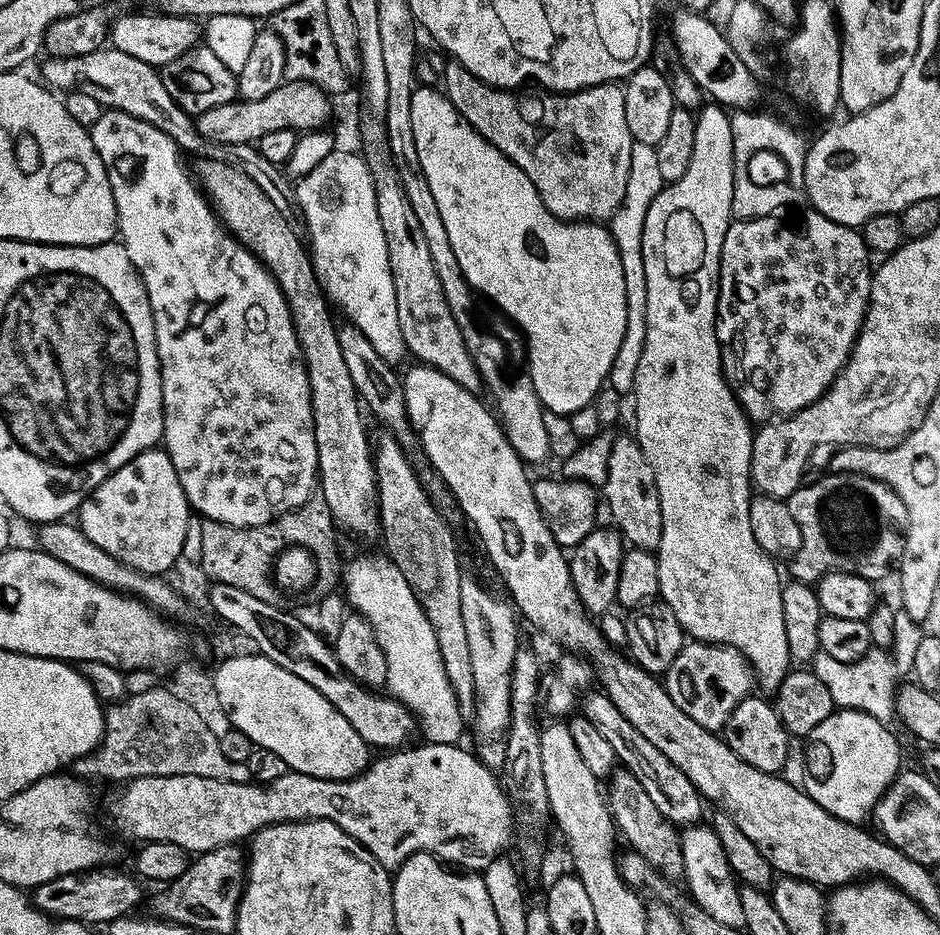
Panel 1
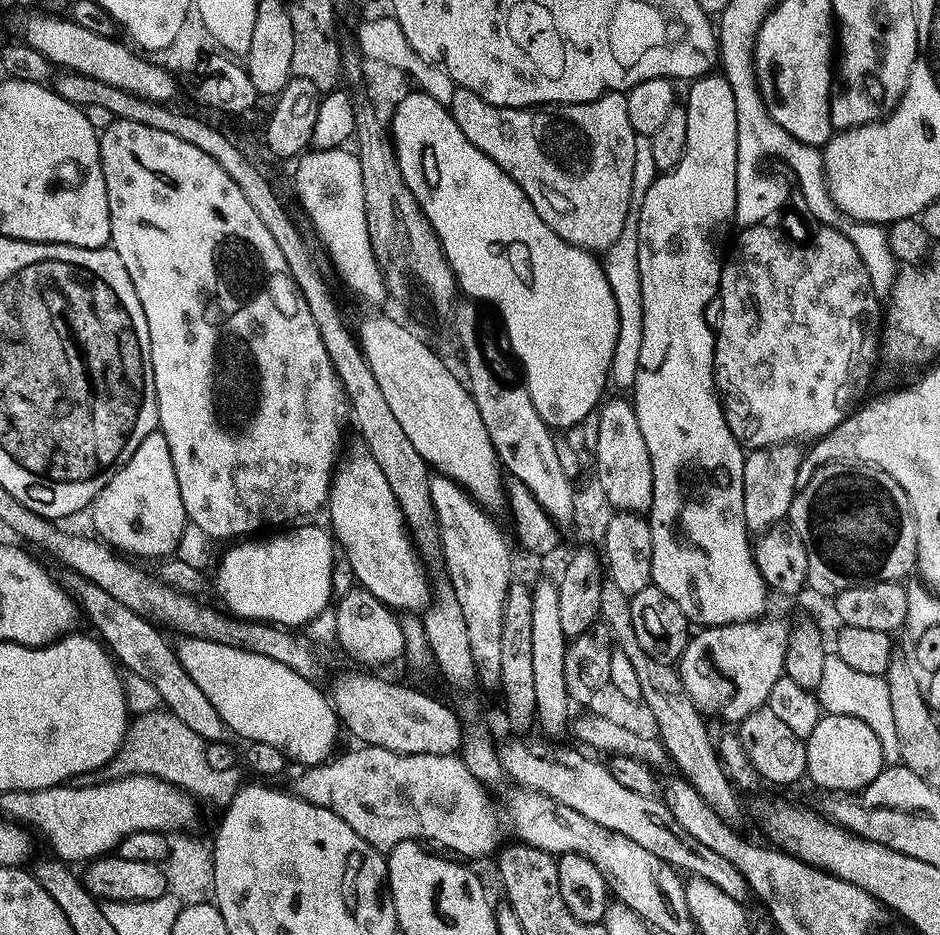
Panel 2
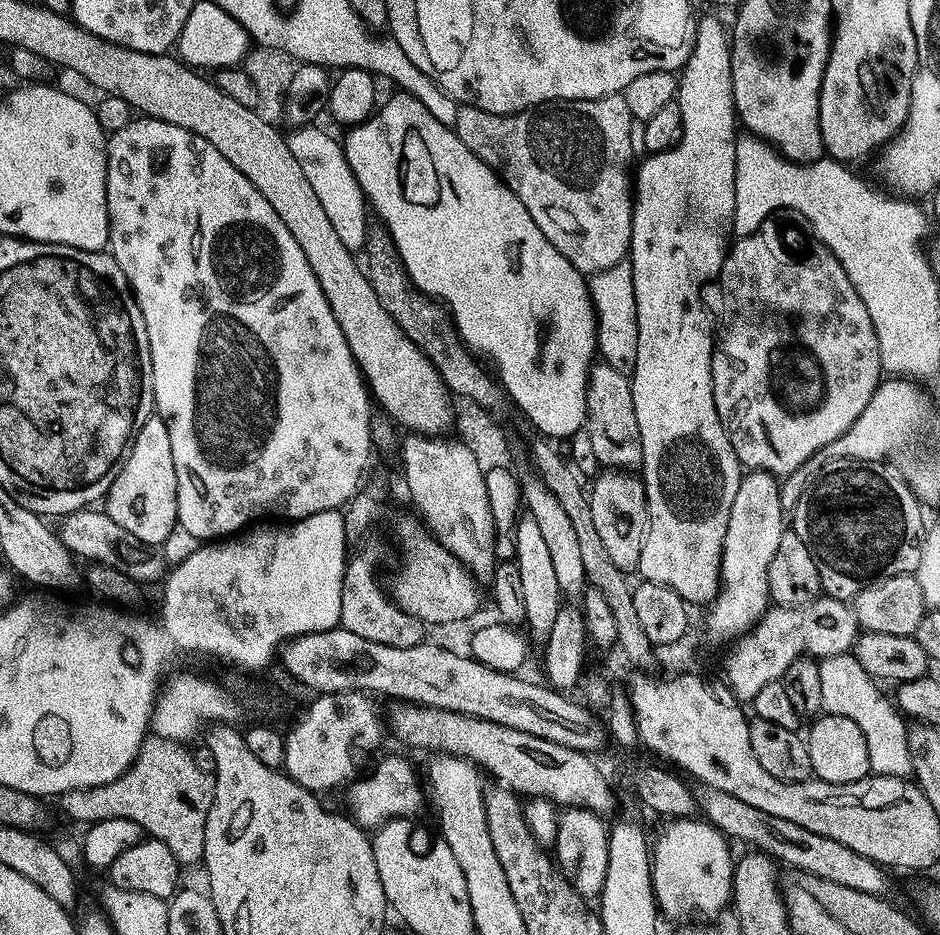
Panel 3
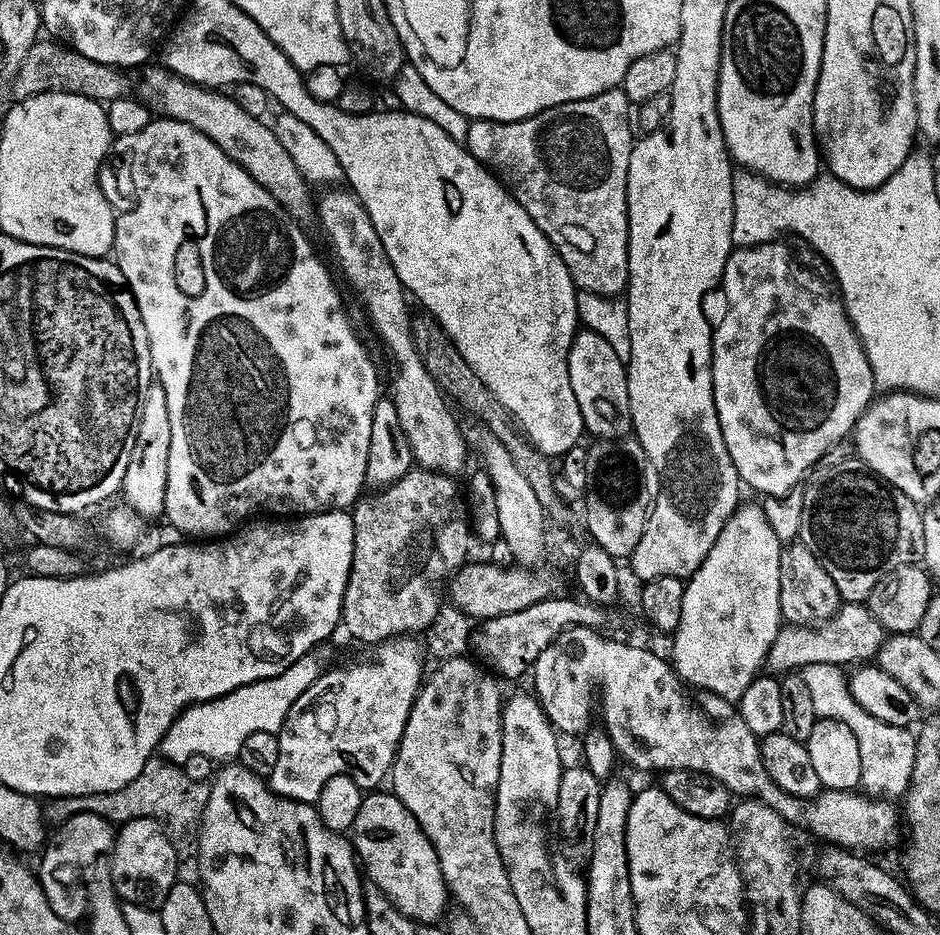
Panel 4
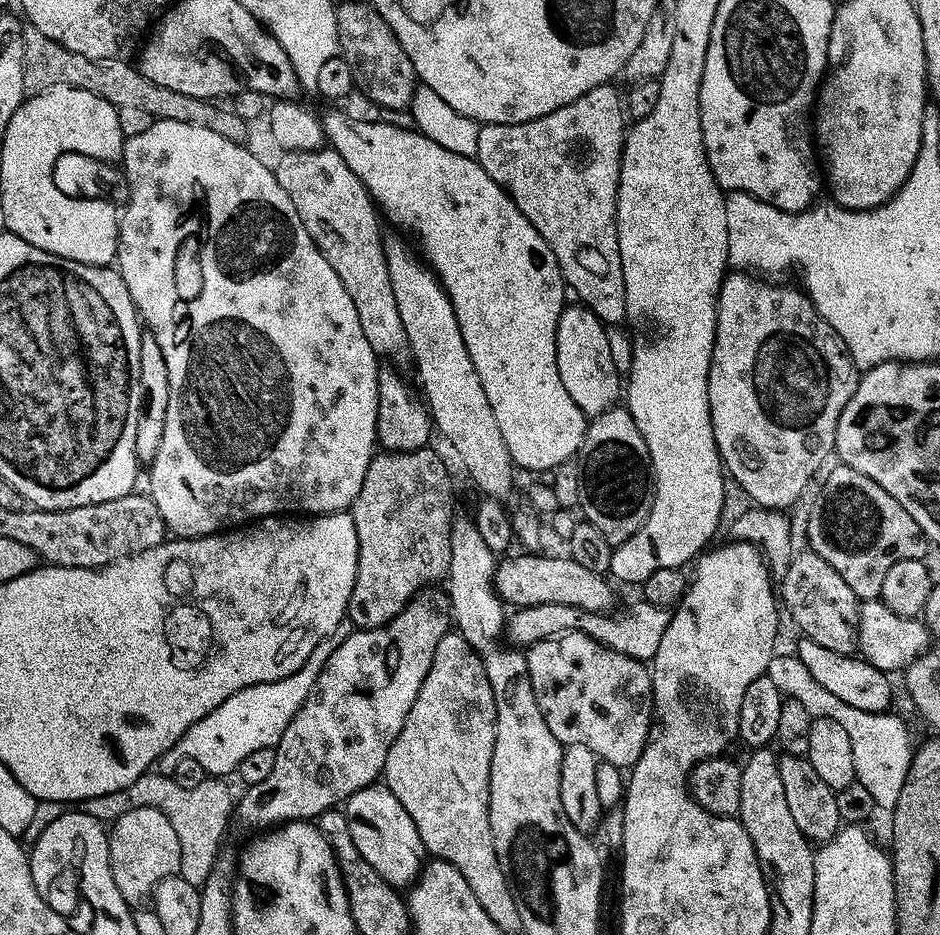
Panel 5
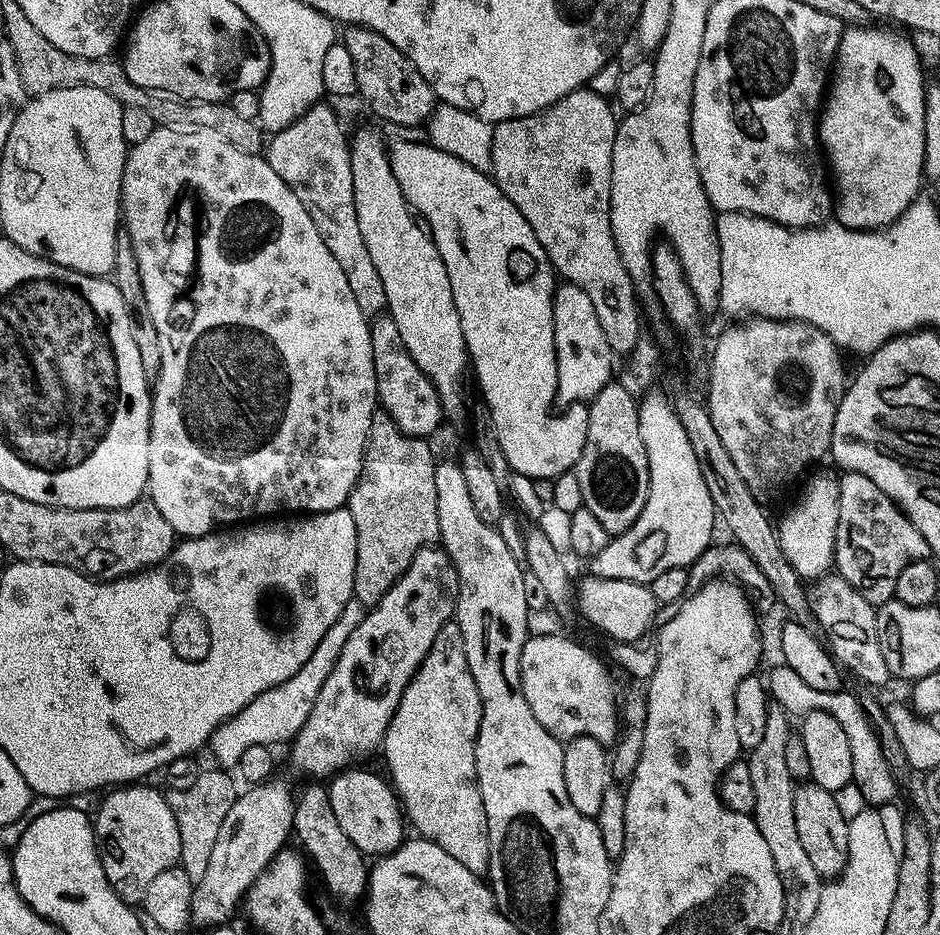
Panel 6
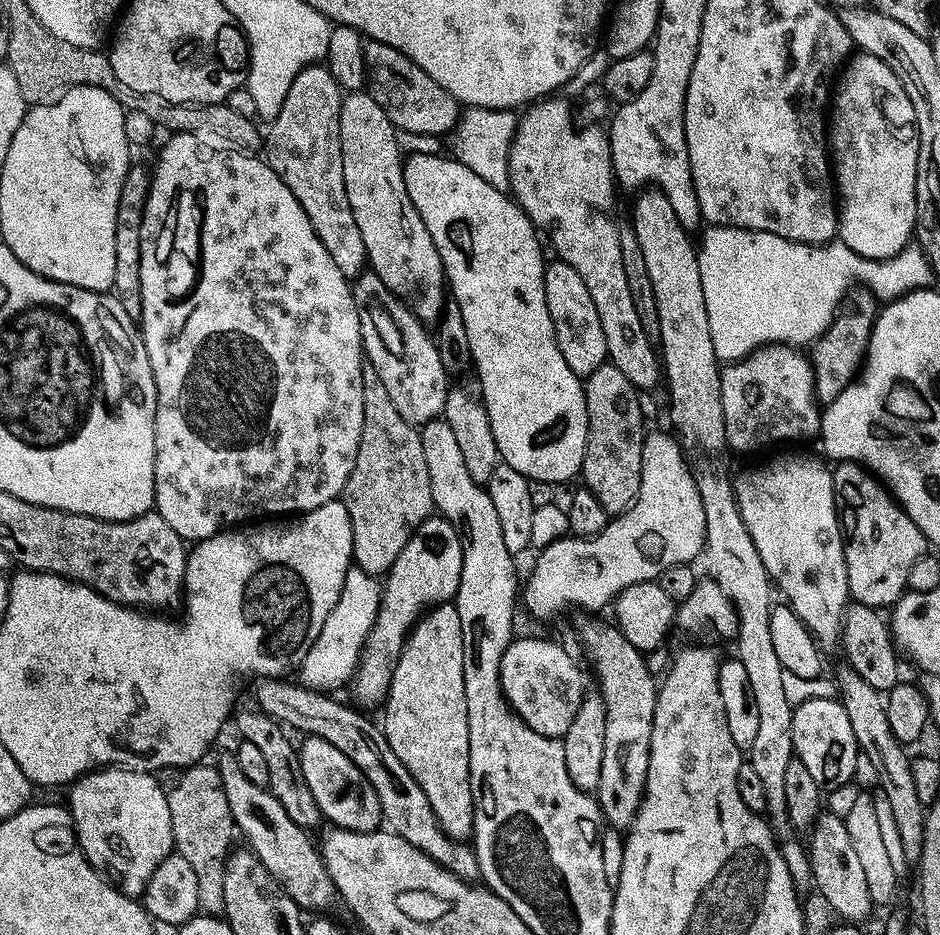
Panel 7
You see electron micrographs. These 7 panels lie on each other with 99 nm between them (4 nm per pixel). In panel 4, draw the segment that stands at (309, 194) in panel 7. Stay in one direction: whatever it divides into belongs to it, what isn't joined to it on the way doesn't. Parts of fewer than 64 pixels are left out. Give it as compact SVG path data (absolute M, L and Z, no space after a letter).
M344 186L325 192L328 193L318 200L320 226L330 241L345 280L356 292L375 334L395 366L390 398L395 403L402 432L410 443L413 461L422 468L457 475L466 460L466 444L445 393L429 374L417 352L412 336L412 316L408 314L406 302L408 296L401 280L359 198Z

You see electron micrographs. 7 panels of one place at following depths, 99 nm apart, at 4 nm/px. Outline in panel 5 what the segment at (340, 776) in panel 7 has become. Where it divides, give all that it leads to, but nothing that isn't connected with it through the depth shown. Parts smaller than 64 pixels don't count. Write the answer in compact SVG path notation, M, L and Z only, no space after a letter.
M377 782L358 790L343 801L342 811L350 826L350 838L358 846L362 858L386 878L386 882L397 890L407 889L420 879L426 863L424 843L414 826L414 818L406 814L402 802L383 783Z

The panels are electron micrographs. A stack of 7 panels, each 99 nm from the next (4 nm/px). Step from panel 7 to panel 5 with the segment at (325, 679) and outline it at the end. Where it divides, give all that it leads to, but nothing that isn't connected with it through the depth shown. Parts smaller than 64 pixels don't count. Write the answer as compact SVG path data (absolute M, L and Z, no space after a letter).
M351 623L339 624L325 640L314 646L310 658L306 658L304 665L294 670L294 674L274 682L246 686L230 694L222 706L214 706L206 718L198 718L198 722L194 722L194 726L190 726L190 730L178 738L176 745L160 756L154 765L155 771L171 776L174 766L178 766L182 758L194 758L194 762L199 762L209 777L228 778L231 772L233 775L239 769L242 758L248 757L253 750L275 748L282 734L286 734L286 726L290 726L294 714L298 714L302 702L306 702L314 682L318 682L318 674L322 674L326 658L330 658L330 654L334 654L334 650L346 642L352 631Z

